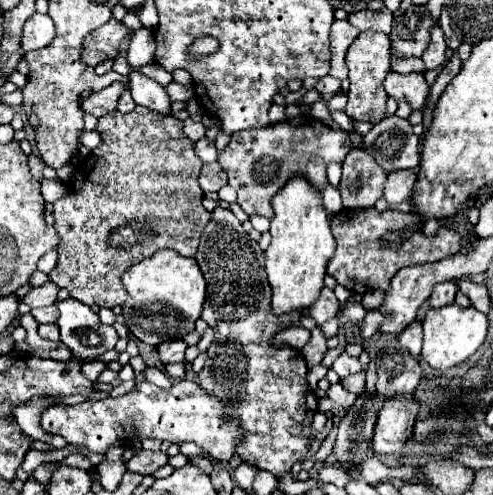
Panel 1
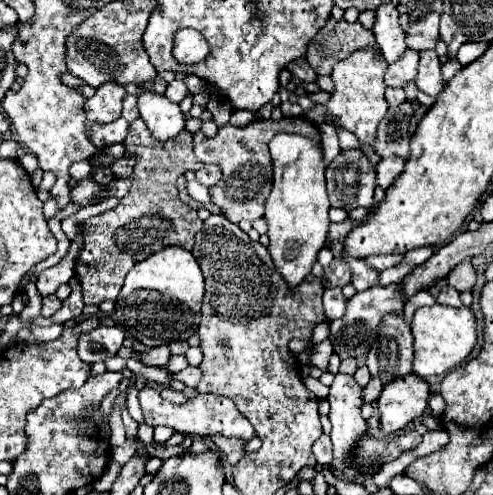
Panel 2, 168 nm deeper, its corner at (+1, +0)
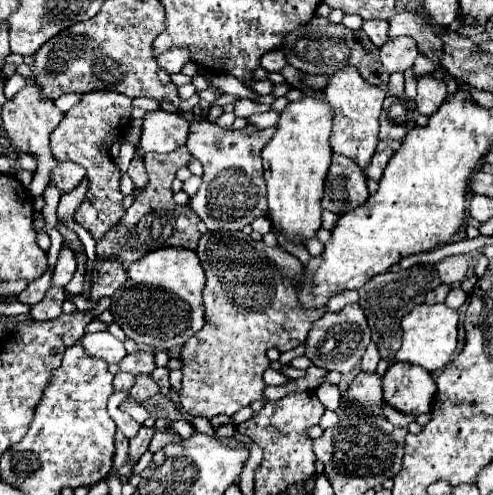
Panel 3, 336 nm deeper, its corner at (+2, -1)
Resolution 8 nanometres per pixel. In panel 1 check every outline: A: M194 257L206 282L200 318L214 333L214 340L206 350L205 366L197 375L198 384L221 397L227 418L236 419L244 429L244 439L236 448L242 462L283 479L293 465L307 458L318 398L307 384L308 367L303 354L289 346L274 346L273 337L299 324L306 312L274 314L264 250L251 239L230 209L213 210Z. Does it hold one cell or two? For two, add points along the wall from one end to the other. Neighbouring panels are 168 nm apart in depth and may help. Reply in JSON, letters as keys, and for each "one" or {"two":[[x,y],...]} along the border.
{"A":"one"}

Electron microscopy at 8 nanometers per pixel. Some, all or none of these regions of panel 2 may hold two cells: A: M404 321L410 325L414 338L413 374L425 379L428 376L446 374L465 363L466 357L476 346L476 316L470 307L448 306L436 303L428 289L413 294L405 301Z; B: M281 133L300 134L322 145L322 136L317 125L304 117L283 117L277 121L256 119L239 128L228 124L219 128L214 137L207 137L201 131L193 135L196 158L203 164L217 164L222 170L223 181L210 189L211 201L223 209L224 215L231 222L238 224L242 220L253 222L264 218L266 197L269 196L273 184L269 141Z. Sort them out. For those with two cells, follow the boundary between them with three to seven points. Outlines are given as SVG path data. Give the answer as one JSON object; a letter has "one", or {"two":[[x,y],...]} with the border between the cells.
{"A":{"two":[[437,303],[423,305],[413,315],[410,325]]},"B":"one"}

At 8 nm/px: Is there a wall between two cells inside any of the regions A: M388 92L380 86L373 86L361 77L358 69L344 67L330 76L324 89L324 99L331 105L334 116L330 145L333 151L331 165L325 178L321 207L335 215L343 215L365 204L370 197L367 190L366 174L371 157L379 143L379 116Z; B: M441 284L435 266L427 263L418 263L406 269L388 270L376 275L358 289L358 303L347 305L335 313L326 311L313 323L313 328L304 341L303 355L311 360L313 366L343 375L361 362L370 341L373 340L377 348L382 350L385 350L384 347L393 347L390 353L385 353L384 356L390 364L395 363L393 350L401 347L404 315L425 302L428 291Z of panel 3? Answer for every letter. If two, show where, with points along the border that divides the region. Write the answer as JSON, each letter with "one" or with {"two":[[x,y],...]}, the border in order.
{"A":{"two":[[334,154],[343,154],[350,158],[363,172]]},"B":{"two":[[359,302],[358,304],[364,313],[372,339]]}}

